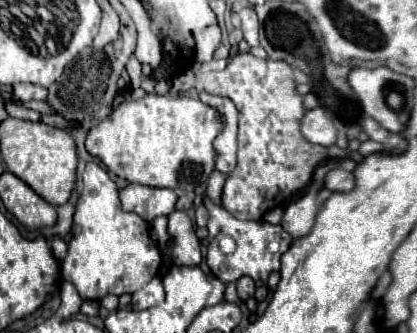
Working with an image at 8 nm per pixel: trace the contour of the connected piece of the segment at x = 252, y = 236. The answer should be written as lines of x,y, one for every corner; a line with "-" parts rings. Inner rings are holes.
204,196
204,206
208,210
208,256
206,262
210,266
210,270
224,282
236,282
242,276
250,276
254,280
262,280
266,282
270,272
280,270
280,256
290,248
292,236
282,228
282,226
274,226
268,222
254,222
254,220
238,220
234,218
230,212
222,210
220,206
216,206
208,196
-
222,236
230,236
236,242
236,250
232,254
222,254
218,248
218,242

